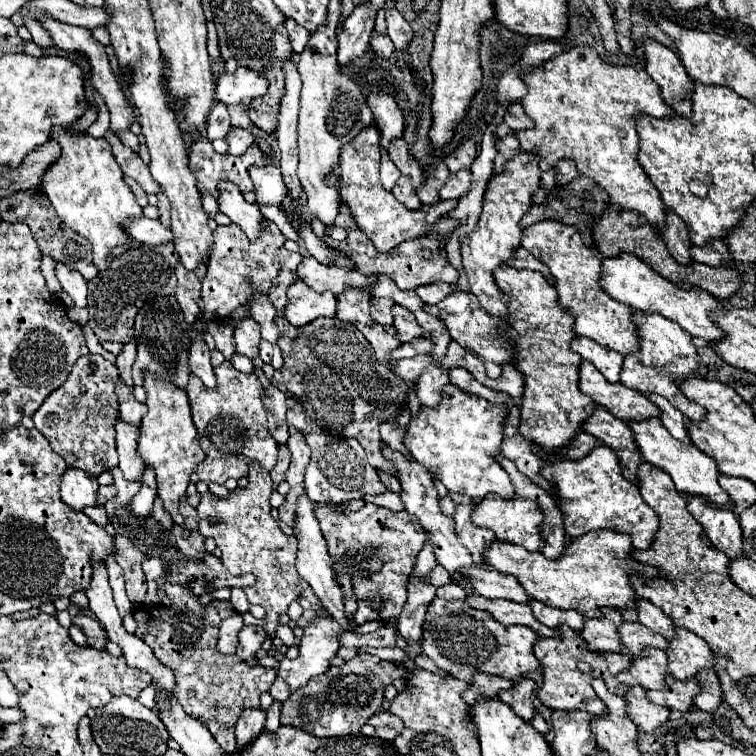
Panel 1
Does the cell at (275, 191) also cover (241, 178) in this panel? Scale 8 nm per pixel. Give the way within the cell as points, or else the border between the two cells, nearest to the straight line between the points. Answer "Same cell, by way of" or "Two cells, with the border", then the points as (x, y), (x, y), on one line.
Two cells, with the border (256, 204), (255, 188), (250, 176), (250, 168), (254, 166), (274, 166)

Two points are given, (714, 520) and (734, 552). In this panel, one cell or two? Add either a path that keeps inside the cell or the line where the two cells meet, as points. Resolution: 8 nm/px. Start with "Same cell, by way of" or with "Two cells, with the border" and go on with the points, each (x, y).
Same cell, by way of (725, 516), (735, 546)

